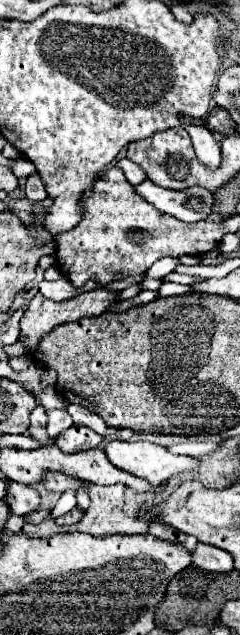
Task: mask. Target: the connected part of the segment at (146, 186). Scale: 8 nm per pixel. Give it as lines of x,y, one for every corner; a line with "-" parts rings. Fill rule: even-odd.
146,180
136,186
136,192
154,204
160,212
170,214
182,222
198,222
208,218
212,212
212,192
206,192
206,188
200,186
188,190
166,190

